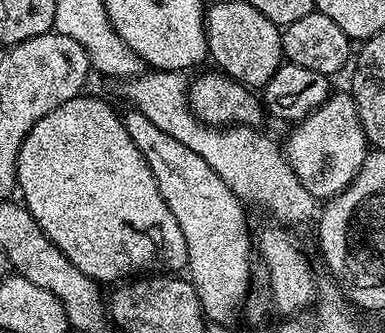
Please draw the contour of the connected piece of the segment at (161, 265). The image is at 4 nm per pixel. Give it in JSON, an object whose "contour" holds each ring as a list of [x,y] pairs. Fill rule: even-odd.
{"contour":[[[81,94],[70,98],[70,102],[62,102],[62,106],[50,110],[32,127],[30,134],[26,134],[16,159],[16,188],[24,195],[22,197],[24,207],[34,218],[34,222],[38,222],[38,226],[46,234],[46,238],[50,238],[50,242],[54,242],[54,246],[58,246],[58,250],[62,250],[62,254],[66,254],[66,258],[70,258],[70,262],[74,262],[74,266],[78,266],[78,270],[82,270],[82,274],[86,274],[91,280],[124,282],[129,278],[139,277],[141,274],[183,273],[188,267],[186,238],[182,238],[182,226],[178,226],[174,214],[170,214],[170,206],[166,206],[166,202],[162,202],[162,194],[158,194],[158,182],[154,182],[154,174],[150,170],[146,158],[142,158],[142,150],[138,150],[138,146],[134,146],[134,138],[130,138],[121,115],[118,112],[116,114],[106,101],[88,95]]]}

